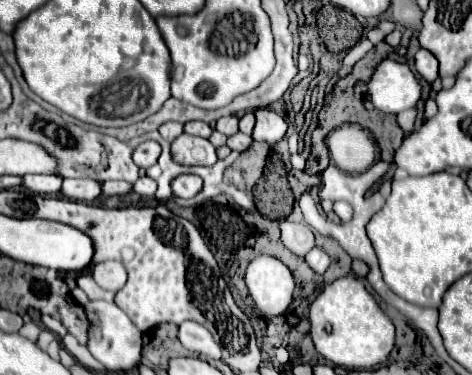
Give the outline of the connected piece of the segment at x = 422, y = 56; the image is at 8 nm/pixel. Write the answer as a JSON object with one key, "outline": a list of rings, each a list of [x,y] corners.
{"outline":[[[420,49],[414,57],[414,67],[428,83],[434,83],[438,79],[438,63],[436,63],[436,57],[430,55],[430,51]]]}

